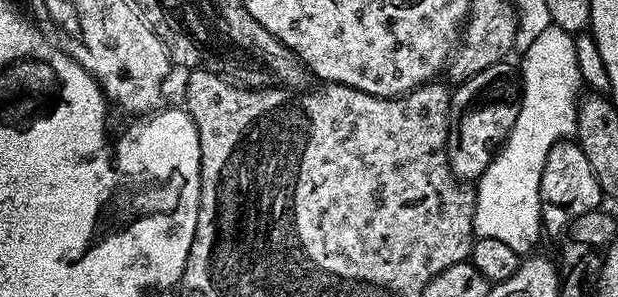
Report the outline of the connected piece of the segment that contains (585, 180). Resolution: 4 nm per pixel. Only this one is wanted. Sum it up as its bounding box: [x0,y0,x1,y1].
[540,141,602,235]

